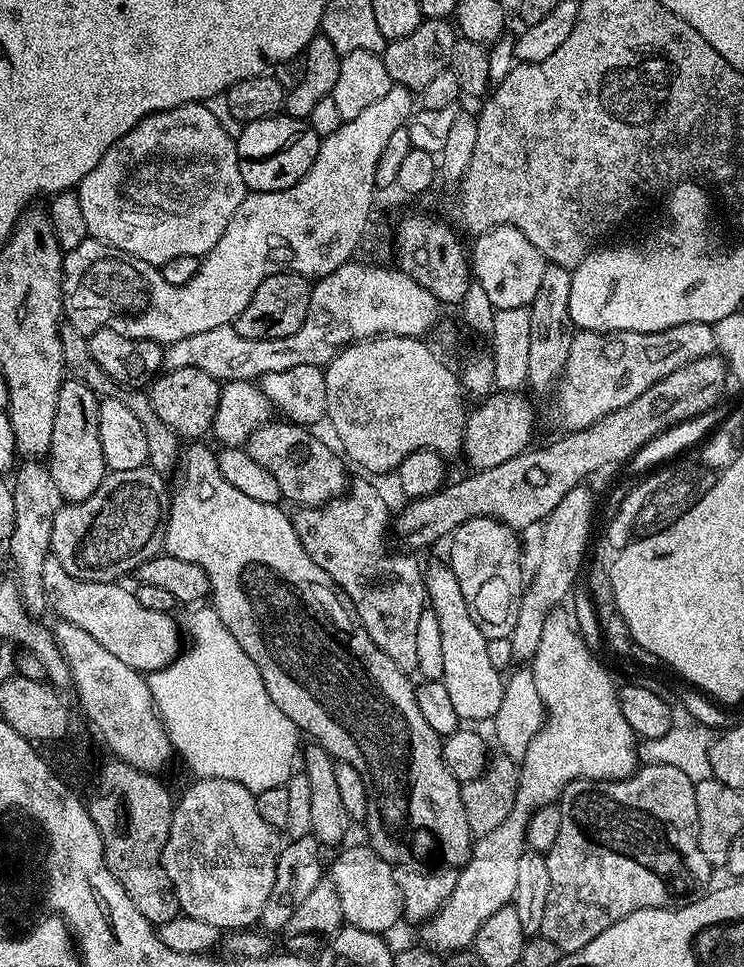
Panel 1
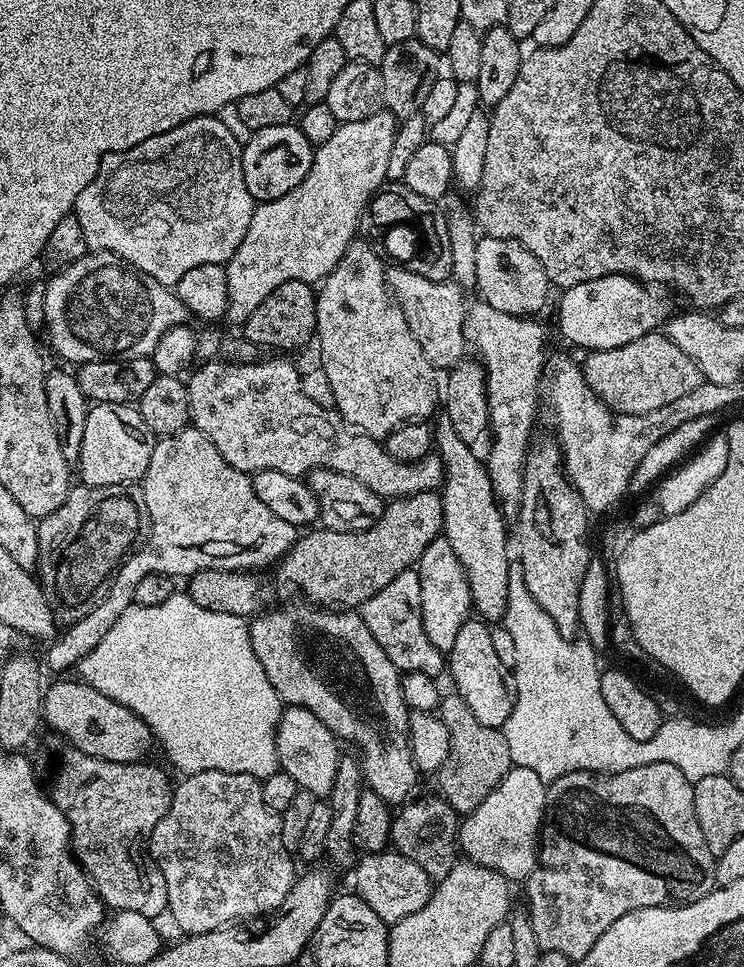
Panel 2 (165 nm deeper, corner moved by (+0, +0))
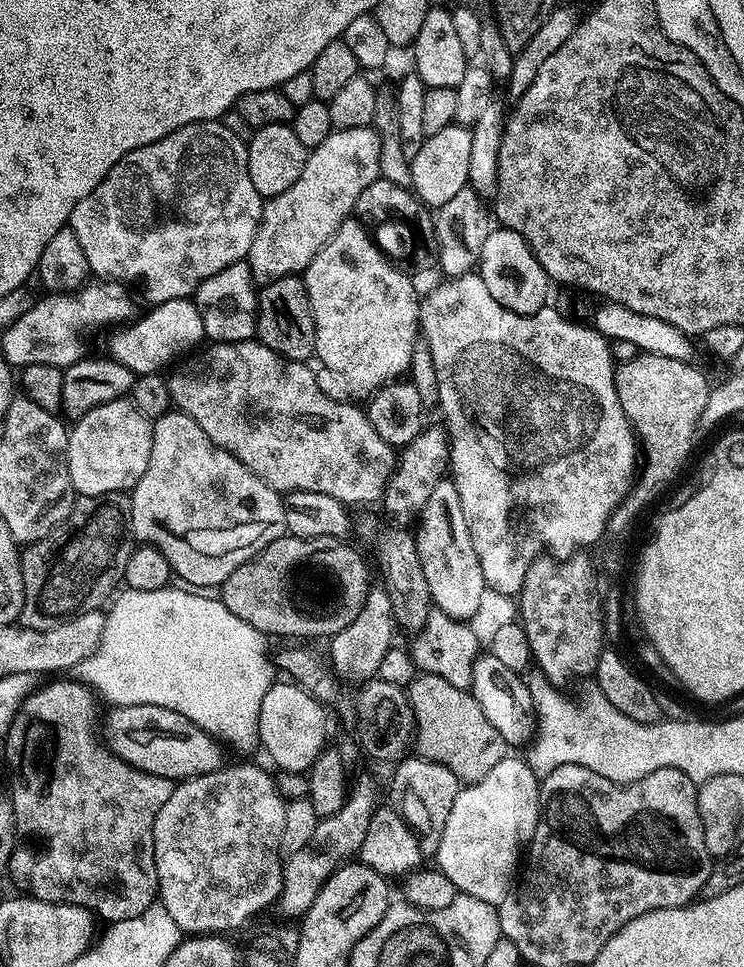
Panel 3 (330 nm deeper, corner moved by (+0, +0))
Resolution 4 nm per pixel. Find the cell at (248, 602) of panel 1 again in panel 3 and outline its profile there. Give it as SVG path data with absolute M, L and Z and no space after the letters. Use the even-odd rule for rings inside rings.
M170 410L154 421L150 462L146 466L146 474L142 474L136 487L131 489L130 499L130 531L133 537L141 545L157 548L166 562L170 562L177 577L187 572L233 572L236 565L245 564L286 532L281 493L242 466L238 458L210 442L210 438L206 438L206 430L202 430L194 418L179 410Z

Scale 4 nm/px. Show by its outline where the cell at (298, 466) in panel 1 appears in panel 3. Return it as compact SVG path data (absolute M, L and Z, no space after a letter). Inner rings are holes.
M360 516L357 520L355 517L354 532L372 547L372 552L376 555L381 570L384 571L384 580L389 585L384 584L388 587L387 593L395 627L400 630L409 628L409 633L412 634L419 632L434 605L430 586L426 586L426 576L422 574L422 564L416 553L415 535L409 529L407 532L404 528L391 528L388 524L380 524L376 516Z

